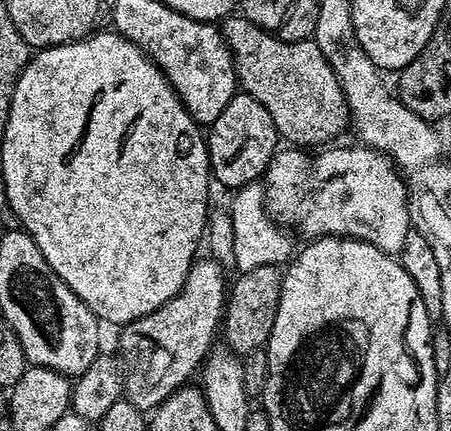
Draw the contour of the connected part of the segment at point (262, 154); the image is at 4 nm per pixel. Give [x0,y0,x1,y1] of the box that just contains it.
[207,93,279,189]

